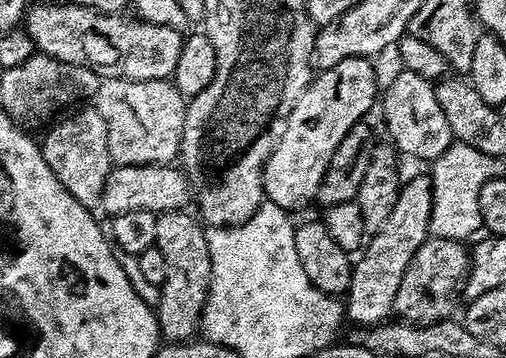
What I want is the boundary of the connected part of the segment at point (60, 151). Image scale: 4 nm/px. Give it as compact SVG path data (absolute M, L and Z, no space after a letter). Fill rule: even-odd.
M95 106L77 107L73 116L60 120L39 141L40 152L46 158L46 166L54 170L58 182L70 193L83 208L92 210L97 207L104 193L104 183L114 165L108 156L106 146L106 122L98 114Z

